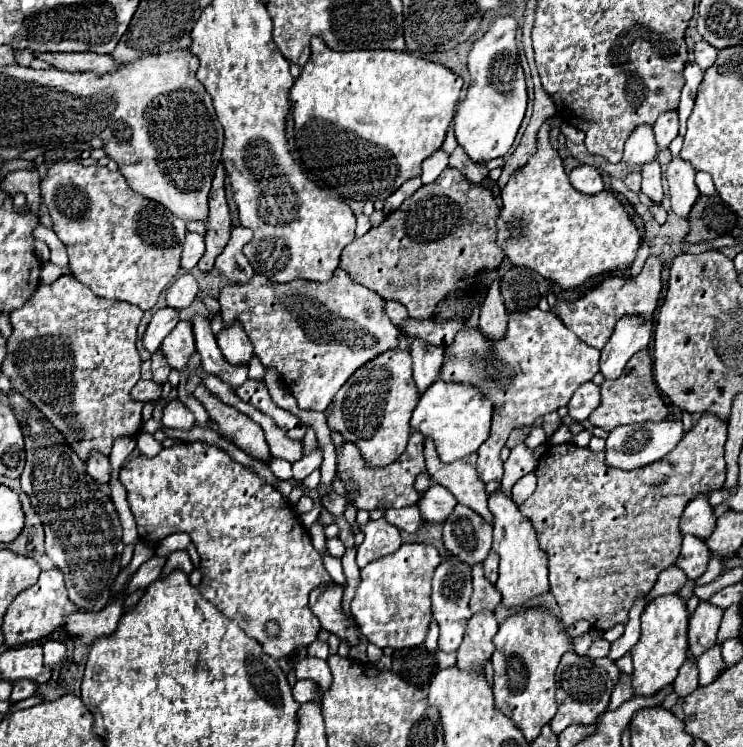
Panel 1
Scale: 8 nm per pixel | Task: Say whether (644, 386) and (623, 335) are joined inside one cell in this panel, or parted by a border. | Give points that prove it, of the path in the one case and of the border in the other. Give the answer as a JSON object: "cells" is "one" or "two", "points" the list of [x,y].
{"cells":"two","points":[[605,380],[614,380],[620,377],[624,367],[626,367],[626,363],[638,351],[647,349]]}

